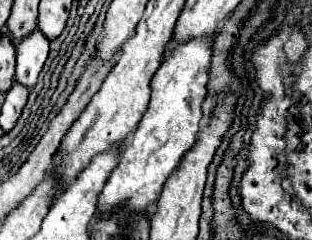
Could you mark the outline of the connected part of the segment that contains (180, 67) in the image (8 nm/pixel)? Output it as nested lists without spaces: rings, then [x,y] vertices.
[[[204,35],[176,45],[170,57],[164,59],[160,69],[156,71],[152,79],[152,97],[148,109],[136,133],[132,135],[132,139],[128,139],[118,167],[112,171],[104,191],[100,193],[100,213],[110,213],[116,205],[126,205],[126,209],[132,209],[134,215],[140,211],[154,211],[164,181],[168,179],[170,171],[176,169],[184,151],[192,147],[196,131],[200,131],[202,103],[208,93],[206,85],[214,39],[216,35]]]

